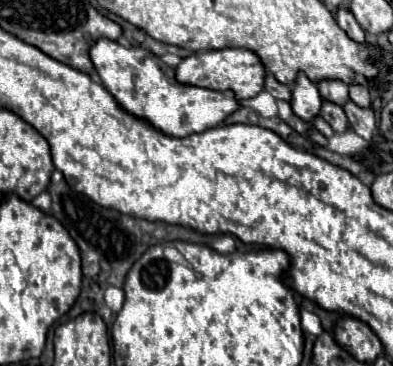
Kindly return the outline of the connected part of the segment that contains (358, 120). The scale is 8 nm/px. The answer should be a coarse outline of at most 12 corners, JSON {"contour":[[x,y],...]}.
{"contour":[[345,103],[351,129],[373,147],[375,113]]}

